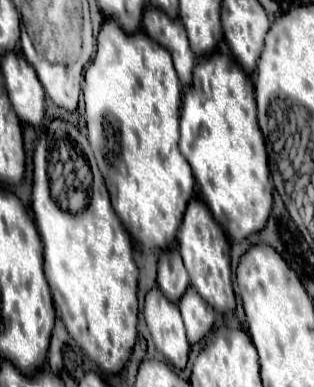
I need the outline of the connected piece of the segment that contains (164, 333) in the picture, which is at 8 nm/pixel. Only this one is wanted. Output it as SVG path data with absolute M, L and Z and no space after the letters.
M152 288L146 294L144 318L154 346L174 368L182 370L188 362L190 344L186 340L186 330L178 306L166 300L158 288Z

